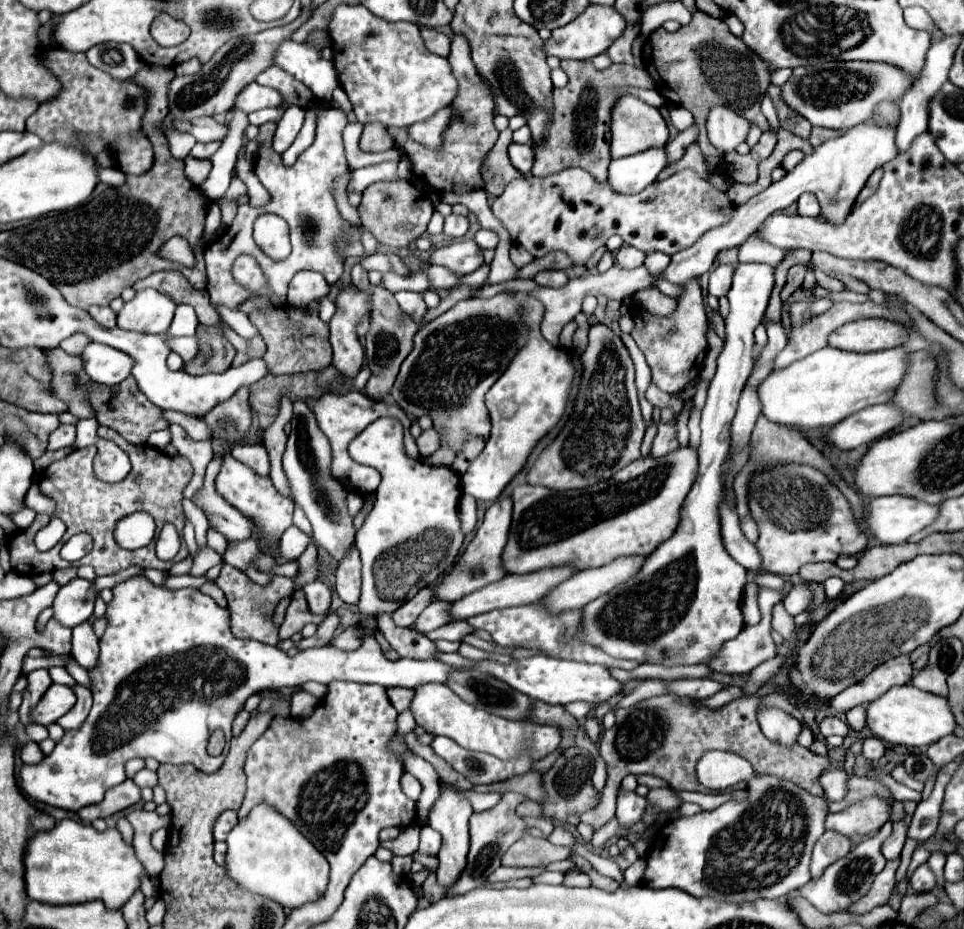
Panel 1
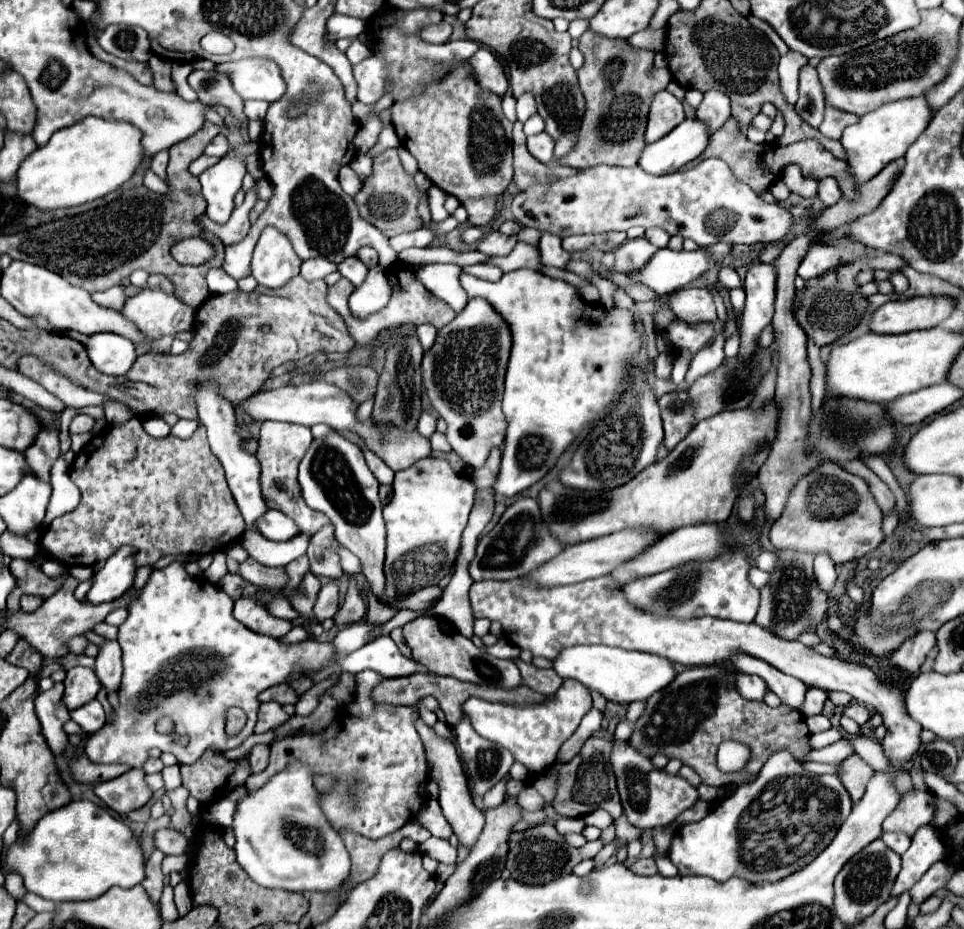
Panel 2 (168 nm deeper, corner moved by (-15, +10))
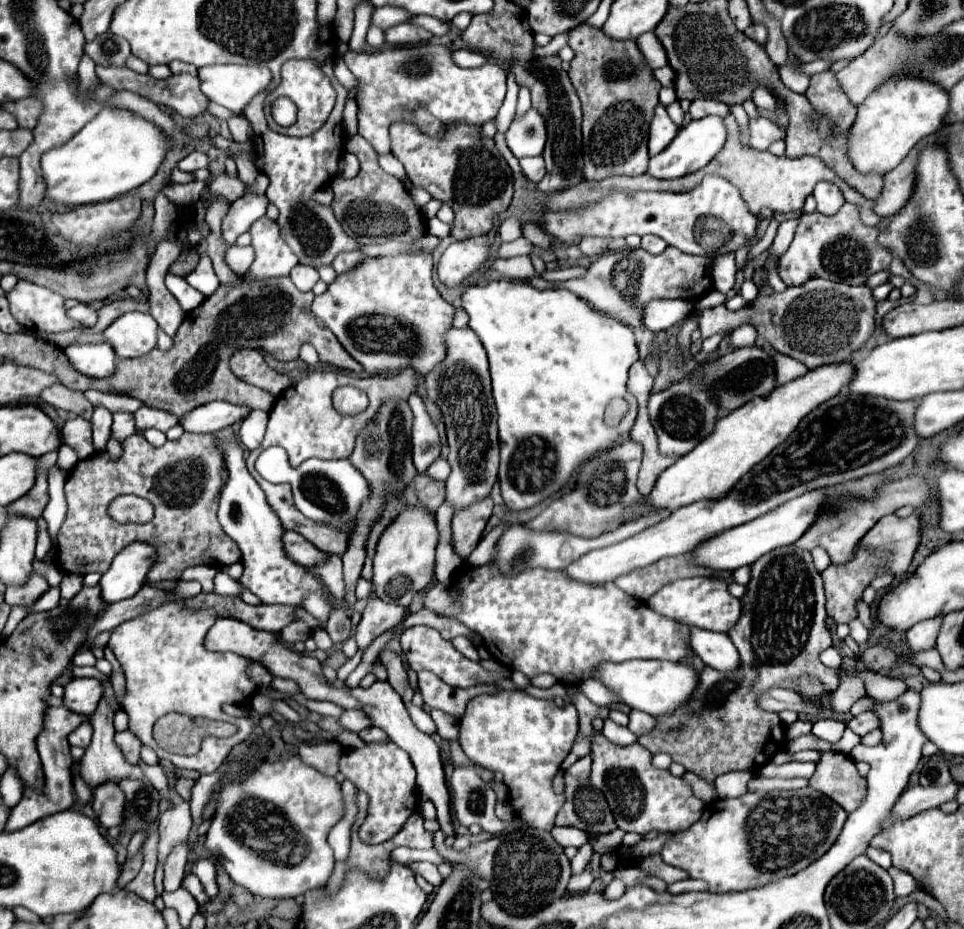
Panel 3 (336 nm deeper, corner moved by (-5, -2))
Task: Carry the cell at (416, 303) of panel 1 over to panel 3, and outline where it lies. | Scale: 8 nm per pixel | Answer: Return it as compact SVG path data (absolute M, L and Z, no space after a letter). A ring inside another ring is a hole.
M417 393L411 394L408 399L414 414L414 429L412 429L412 459L418 473L424 473L428 465L440 457L440 437L436 427L430 421L430 415L426 413L423 400Z

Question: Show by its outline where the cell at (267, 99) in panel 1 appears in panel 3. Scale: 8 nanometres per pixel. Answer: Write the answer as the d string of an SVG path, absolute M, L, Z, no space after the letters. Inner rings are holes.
M214 65L202 67L198 73L202 93L234 113L242 113L244 107L272 81L270 71L258 65Z

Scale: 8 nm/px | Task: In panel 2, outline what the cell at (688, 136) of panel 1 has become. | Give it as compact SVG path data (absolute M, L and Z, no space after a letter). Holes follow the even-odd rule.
M706 91L702 103L696 109L696 117L704 119L710 125L710 131L714 133L730 117L730 99L720 91Z

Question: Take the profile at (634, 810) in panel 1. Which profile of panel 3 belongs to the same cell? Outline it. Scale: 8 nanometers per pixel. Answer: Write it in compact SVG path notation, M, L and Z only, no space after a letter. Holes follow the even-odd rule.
M594 731L590 755L594 761L590 781L604 793L616 825L622 831L634 831L638 835L646 835L650 831L676 833L700 819L704 803L692 795L690 787L680 777L674 777L670 771L654 769L650 763L652 753L642 745L634 743L628 747L618 747L600 731Z

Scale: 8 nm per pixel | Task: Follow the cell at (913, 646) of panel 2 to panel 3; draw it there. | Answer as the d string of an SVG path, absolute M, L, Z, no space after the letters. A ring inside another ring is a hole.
M942 617L922 621L906 633L906 643L912 649L912 653L926 651L926 649L932 649L936 645L936 635L938 635L938 629L940 629L940 621L942 621Z

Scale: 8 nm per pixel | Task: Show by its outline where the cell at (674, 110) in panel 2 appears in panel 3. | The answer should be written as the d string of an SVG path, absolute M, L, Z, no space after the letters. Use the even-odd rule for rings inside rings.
M664 105L656 107L654 119L650 123L650 133L648 133L648 153L656 155L660 153L676 135L678 127L674 121L668 119L668 113L664 109Z

